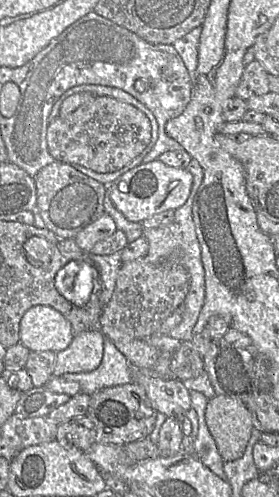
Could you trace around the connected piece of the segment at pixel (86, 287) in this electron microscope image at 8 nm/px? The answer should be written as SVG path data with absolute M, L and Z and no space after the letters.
M70 260L55 277L55 287L68 301L85 306L94 286L94 267L85 260Z

